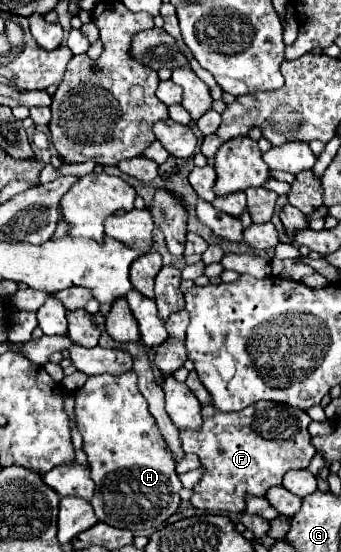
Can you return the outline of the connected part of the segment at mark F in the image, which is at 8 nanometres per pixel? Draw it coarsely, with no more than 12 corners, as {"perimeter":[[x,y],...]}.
{"perimeter":[[279,402],[203,406],[179,430],[189,502],[243,512],[315,456],[311,418]]}

